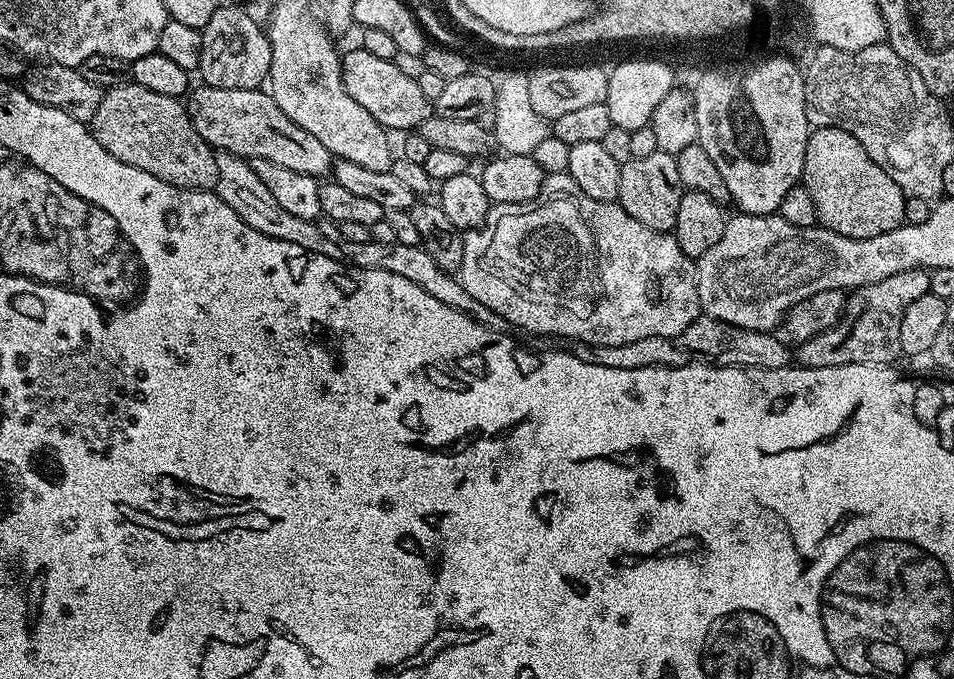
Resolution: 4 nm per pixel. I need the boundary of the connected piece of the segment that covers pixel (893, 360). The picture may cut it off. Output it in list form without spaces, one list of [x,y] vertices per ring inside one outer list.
[[[911,268],[902,270],[902,274],[890,274],[890,278],[882,278],[882,282],[855,289],[848,296],[844,317],[830,330],[799,345],[794,352],[795,359],[806,368],[847,364],[895,365],[902,355],[898,338],[902,330],[902,317],[913,302],[929,291],[929,286],[928,272],[922,268]]]

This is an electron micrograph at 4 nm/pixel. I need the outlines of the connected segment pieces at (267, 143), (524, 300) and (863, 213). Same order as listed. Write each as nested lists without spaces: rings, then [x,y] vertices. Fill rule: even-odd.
[[[205,83],[199,87],[191,89],[186,107],[192,125],[213,150],[239,156],[249,162],[254,158],[266,158],[266,162],[278,162],[278,166],[286,166],[289,170],[298,170],[298,174],[310,174],[317,178],[327,177],[331,173],[334,158],[330,150],[326,150],[326,146],[322,146],[314,134],[302,130],[298,122],[290,122],[290,118],[286,118],[278,102],[274,102],[267,91],[260,88],[222,90]]]
[[[567,174],[545,175],[544,192],[548,195],[550,192],[564,193],[561,196],[545,195],[531,204],[497,204],[489,207],[488,217],[483,224],[463,233],[464,249],[458,277],[465,289],[483,306],[501,315],[513,329],[537,332],[540,336],[565,336],[568,342],[581,340],[602,346],[622,346],[626,342],[638,342],[638,338],[682,334],[690,322],[701,316],[696,266],[693,257],[682,254],[675,235],[642,226],[642,222],[630,218],[630,214],[626,214],[619,203],[607,204],[590,199],[578,192],[578,182],[574,182]],[[584,236],[584,244],[590,246],[590,258],[586,260],[588,264],[598,260],[596,248],[600,238],[606,286],[604,296],[586,296],[586,292],[574,286],[574,252],[578,248],[578,240]]]
[[[812,128],[809,131],[802,183],[814,200],[817,221],[846,238],[878,238],[878,234],[886,234],[904,223],[906,197],[898,182],[894,182],[894,178],[890,178],[890,174],[866,154],[866,150],[862,150],[862,142],[858,142],[854,134],[841,128]]]

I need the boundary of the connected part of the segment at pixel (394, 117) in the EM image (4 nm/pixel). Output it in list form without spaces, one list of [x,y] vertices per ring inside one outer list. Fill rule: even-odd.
[[[353,46],[348,53],[343,53],[340,65],[346,94],[350,94],[350,98],[354,98],[358,106],[365,108],[373,118],[378,118],[380,125],[393,133],[408,134],[418,130],[422,122],[426,122],[426,118],[433,115],[433,105],[426,98],[426,94],[422,94],[416,76],[403,72],[396,60],[377,58],[366,49]]]

